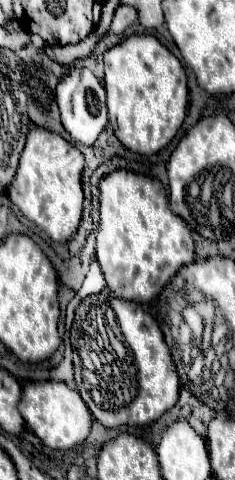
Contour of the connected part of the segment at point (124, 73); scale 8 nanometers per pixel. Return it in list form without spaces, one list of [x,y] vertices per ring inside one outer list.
[[[134,34],[106,50],[104,70],[110,124],[118,140],[144,156],[160,152],[176,136],[186,118],[188,80],[180,60],[154,36]]]

